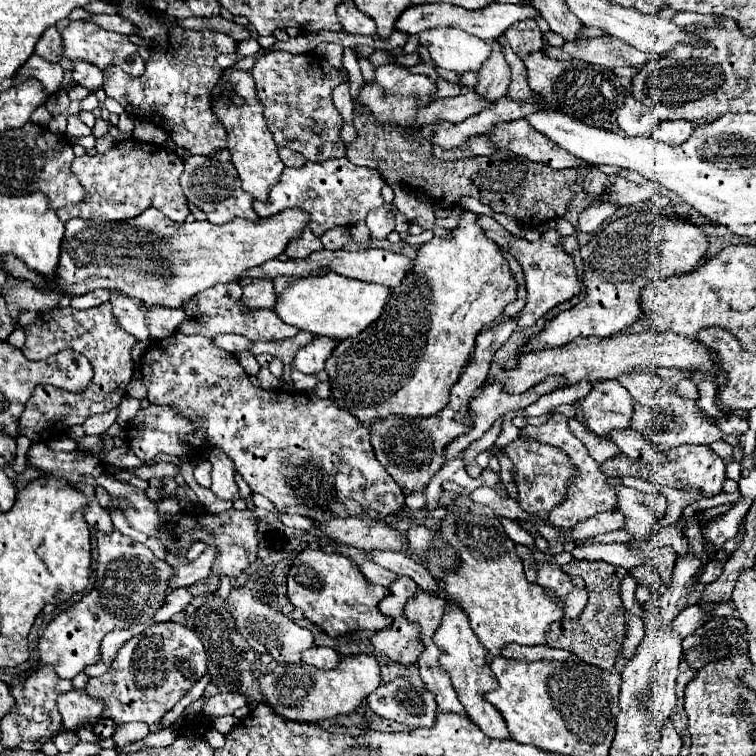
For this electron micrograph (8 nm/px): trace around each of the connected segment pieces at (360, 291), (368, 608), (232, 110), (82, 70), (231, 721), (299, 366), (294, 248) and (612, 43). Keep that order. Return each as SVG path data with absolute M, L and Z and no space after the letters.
M329 272L325 276L297 280L289 288L283 290L283 296L275 302L273 310L291 326L301 330L309 330L317 336L335 336L345 340L349 336L361 334L381 312L385 304L391 300L391 288L373 282L349 280L347 276L337 276L337 272Z
M305 548L295 560L287 574L287 596L293 606L301 608L305 618L319 626L327 636L337 638L359 630L383 630L393 624L393 618L385 616L377 604L389 590L367 582L357 564L341 554L325 554L323 550Z
M233 72L229 76L229 80L225 82L225 88L227 90L233 88L239 96L245 98L245 104L241 108L237 108L233 104L225 104L221 100L221 96L219 96L217 104L213 106L213 112L219 116L219 120L223 122L225 130L227 130L227 148L231 152L231 162L235 164L235 168L239 172L245 192L249 192L257 200L267 200L273 184L277 184L277 180L281 180L281 172L283 172L285 164L281 162L279 152L277 152L279 146L267 128L267 120L263 116L261 102L257 100L257 90L255 90L251 72Z
M75 60L71 74L77 84L89 88L91 92L103 86L103 72L95 64L85 64L85 60Z
M224 716L217 719L215 722L215 728L219 730L219 732L223 732L223 734L228 734L233 730L233 726L237 726L239 720L235 718L235 716Z
M317 338L313 344L303 346L297 350L293 358L293 368L303 372L303 374L317 374L325 368L325 360L329 352L335 348L337 342L329 338Z
M305 228L303 236L297 238L297 240L293 240L293 242L287 246L285 254L287 254L289 258L297 260L297 258L305 258L305 256L309 256L311 252L321 250L321 248L323 248L323 244L321 244L319 236L315 236L315 234L311 232L311 228Z
M599 36L599 38L583 38L577 42L567 42L561 48L549 48L545 50L547 56L557 60L569 60L569 58L581 58L585 62L603 66L603 68L619 68L619 66L643 66L649 60L659 60L661 56L649 56L631 44L625 44L623 40L617 40L615 36Z

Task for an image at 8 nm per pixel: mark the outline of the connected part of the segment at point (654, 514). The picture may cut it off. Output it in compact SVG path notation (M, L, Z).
M623 484L613 486L617 496L615 510L625 516L623 530L629 532L629 546L647 546L659 528L659 518L665 516L667 498L663 494L643 494Z

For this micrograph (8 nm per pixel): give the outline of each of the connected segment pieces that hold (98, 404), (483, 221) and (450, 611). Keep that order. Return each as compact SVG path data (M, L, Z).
M109 302L87 310L55 308L51 312L41 312L37 314L37 320L25 328L25 332L27 342L21 350L29 360L41 360L59 350L75 350L89 358L95 376L83 392L65 392L63 388L39 386L29 398L25 412L21 414L21 434L31 438L33 442L47 442L51 438L51 432L61 434L75 424L83 424L93 414L107 412L119 406L133 374L131 348L135 340L117 324Z
M477 214L477 224L481 224L485 236L493 238L495 244L499 246L509 246L509 250L517 256L519 264L523 266L525 272L525 282L527 282L527 304L521 310L519 316L519 326L533 326L547 310L551 310L553 306L573 298L579 294L579 282L577 282L577 272L575 272L575 264L569 252L565 252L561 248L561 240L563 236L557 230L547 230L541 234L541 240L527 242L523 238L515 238L511 236L499 222L495 222L491 216L485 214Z
M453 602L445 604L445 612L443 612L443 620L437 628L437 632L433 634L433 644L437 644L443 652L443 656L439 658L441 668L451 676L451 682L455 686L455 692L459 696L459 702L465 706L467 716L489 736L489 738L509 738L509 732L505 728L505 720L503 716L497 712L497 708L493 708L489 702L485 702L485 694L491 692L493 688L497 688L497 680L491 672L491 668L485 662L485 646L481 644L481 640L477 640L475 632L469 626L469 618L465 616L465 610Z

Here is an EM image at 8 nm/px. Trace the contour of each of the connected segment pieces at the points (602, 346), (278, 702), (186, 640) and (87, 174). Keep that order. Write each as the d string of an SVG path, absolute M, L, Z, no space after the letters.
M639 332L639 334L617 334L611 338L577 338L565 346L549 348L549 350L535 350L527 352L527 356L521 356L517 362L517 368L507 372L505 390L513 394L521 394L541 380L545 380L551 374L561 374L565 378L565 384L575 384L579 380L607 380L617 378L625 372L631 372L635 368L697 368L701 372L717 372L717 368L711 364L707 348L699 340L683 338L673 332Z
M367 654L341 658L339 666L333 670L311 668L309 664L279 664L275 668L279 670L263 674L259 678L259 684L261 692L265 692L267 704L279 718L287 722L315 724L321 720L353 714L361 706L361 702L367 700L367 696L381 684L379 664L373 656Z
M159 622L147 626L141 634L123 644L109 670L99 678L89 678L85 692L105 704L103 716L123 722L159 722L177 700L181 700L207 672L207 654L203 642L193 630L177 622Z
M135 138L117 142L107 154L81 156L71 164L71 172L79 178L85 198L75 204L57 210L57 216L67 222L75 216L95 218L95 220L129 220L145 212L147 208L159 208L163 214L175 222L185 222L189 216L187 200L179 186L179 176L183 172L183 160L175 152L163 146L143 144Z

